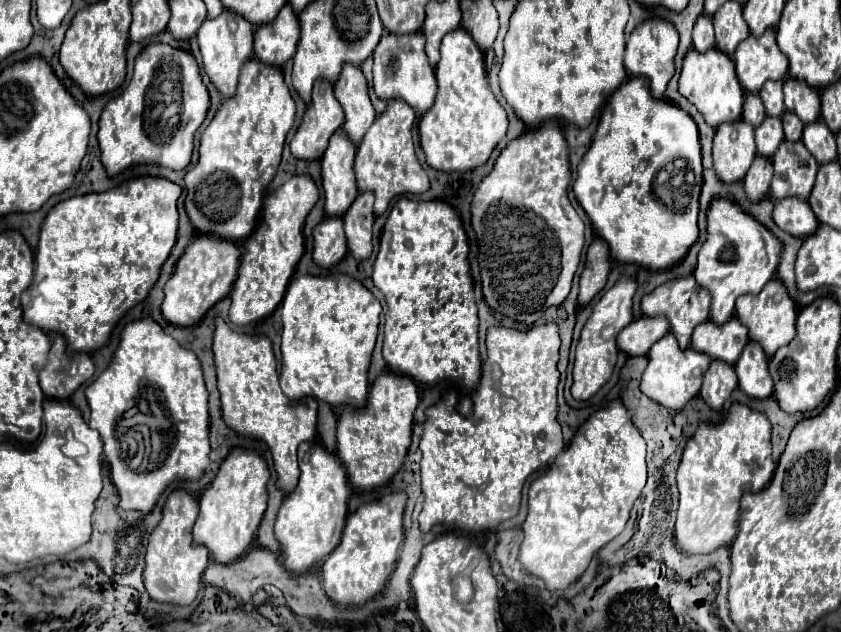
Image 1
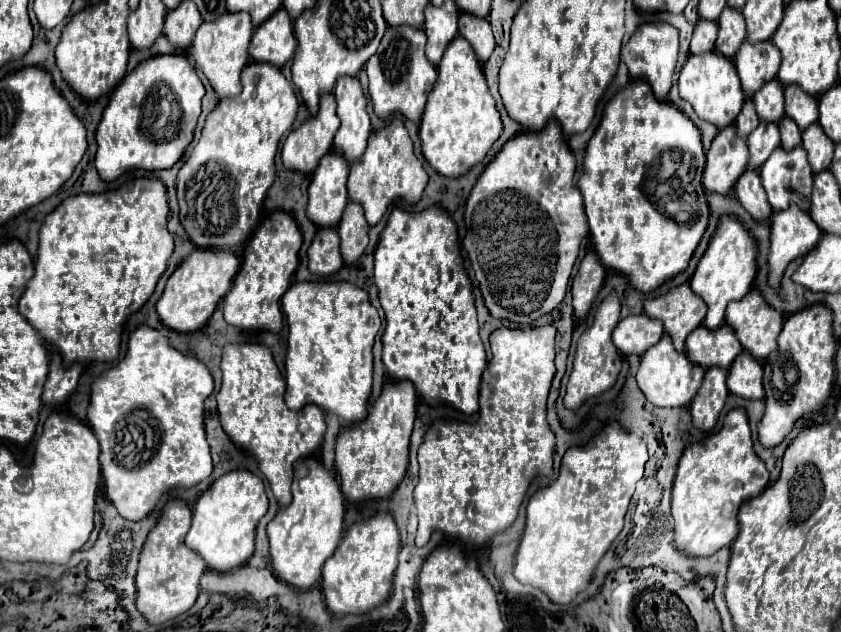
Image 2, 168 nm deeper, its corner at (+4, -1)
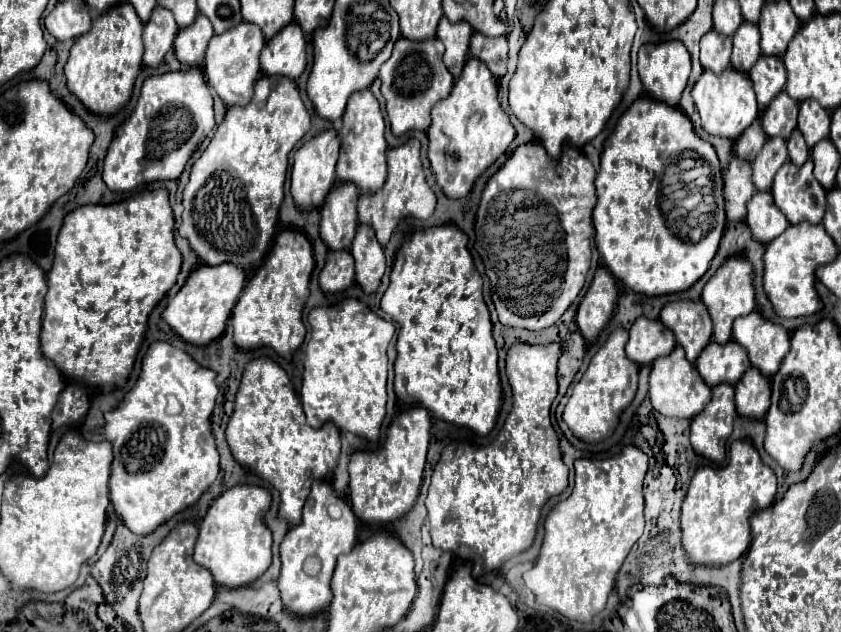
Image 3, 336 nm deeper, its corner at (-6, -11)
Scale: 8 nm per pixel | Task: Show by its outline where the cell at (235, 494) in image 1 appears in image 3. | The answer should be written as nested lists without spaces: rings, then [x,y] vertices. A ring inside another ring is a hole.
[[[235,485],[221,493],[209,507],[199,527],[193,559],[207,567],[213,579],[223,587],[243,587],[253,583],[271,565],[271,531],[265,523],[265,515],[271,509],[271,493],[257,485]]]

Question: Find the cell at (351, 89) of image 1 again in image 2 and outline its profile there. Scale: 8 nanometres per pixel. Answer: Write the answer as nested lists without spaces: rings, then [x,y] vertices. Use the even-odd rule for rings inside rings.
[[[339,77],[333,93],[337,99],[337,115],[341,119],[333,149],[353,163],[361,159],[371,135],[371,121],[365,111],[367,99],[357,77]]]

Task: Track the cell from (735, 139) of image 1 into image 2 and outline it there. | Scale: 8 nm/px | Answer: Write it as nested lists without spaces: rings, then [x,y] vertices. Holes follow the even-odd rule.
[[[733,125],[721,129],[707,151],[707,167],[703,173],[703,185],[707,191],[729,195],[745,171],[749,159],[747,141],[741,139]]]

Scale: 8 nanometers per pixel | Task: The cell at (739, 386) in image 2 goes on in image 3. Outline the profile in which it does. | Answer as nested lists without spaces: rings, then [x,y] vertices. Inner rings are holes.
[[[747,369],[745,377],[735,385],[735,405],[743,417],[765,417],[769,409],[769,381],[759,369]]]

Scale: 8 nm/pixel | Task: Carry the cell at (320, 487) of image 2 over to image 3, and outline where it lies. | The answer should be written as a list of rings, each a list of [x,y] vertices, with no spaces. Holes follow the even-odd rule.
[[[325,479],[315,481],[311,493],[303,507],[303,519],[299,525],[291,527],[279,545],[281,557],[281,577],[279,577],[279,591],[283,605],[293,611],[295,615],[315,615],[323,607],[331,603],[331,575],[335,569],[335,561],[341,553],[347,553],[355,545],[357,533],[357,519],[351,507],[335,493],[333,485]],[[329,507],[339,507],[341,517],[331,519]]]

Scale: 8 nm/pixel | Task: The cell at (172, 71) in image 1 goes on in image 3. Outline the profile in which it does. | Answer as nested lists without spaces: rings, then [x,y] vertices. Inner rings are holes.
[[[191,67],[187,71],[169,71],[163,75],[153,75],[145,79],[141,87],[139,101],[131,113],[131,117],[117,127],[115,139],[109,145],[107,157],[103,161],[103,181],[111,191],[131,191],[141,183],[179,179],[187,161],[195,153],[195,149],[205,141],[209,131],[213,129],[213,97],[207,89],[203,71],[199,67]]]

